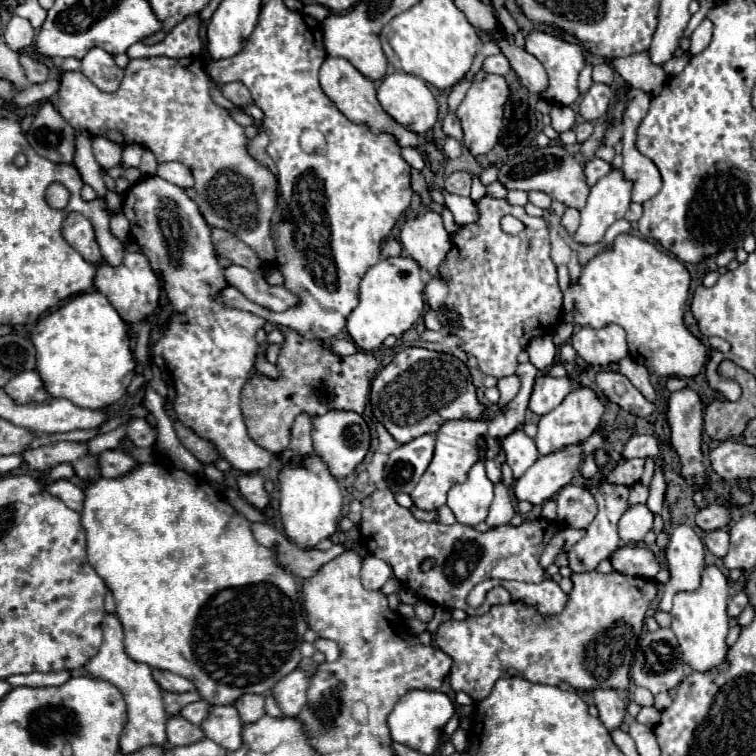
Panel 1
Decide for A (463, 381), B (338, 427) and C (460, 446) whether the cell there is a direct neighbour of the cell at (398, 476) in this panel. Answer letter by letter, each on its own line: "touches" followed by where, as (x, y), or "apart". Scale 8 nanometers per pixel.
A: touches (416, 436)
B: apart
C: touches (427, 465)

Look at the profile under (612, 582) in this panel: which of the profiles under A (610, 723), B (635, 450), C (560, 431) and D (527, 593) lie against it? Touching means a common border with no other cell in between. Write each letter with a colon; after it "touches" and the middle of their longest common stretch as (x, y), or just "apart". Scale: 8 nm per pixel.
A: touches (607, 688)
B: apart
C: apart
D: touches (539, 610)

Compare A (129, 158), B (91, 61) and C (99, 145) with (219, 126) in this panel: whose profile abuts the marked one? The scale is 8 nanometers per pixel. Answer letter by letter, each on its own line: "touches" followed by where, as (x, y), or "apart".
A: touches (136, 143)
B: touches (100, 88)
C: touches (109, 140)

